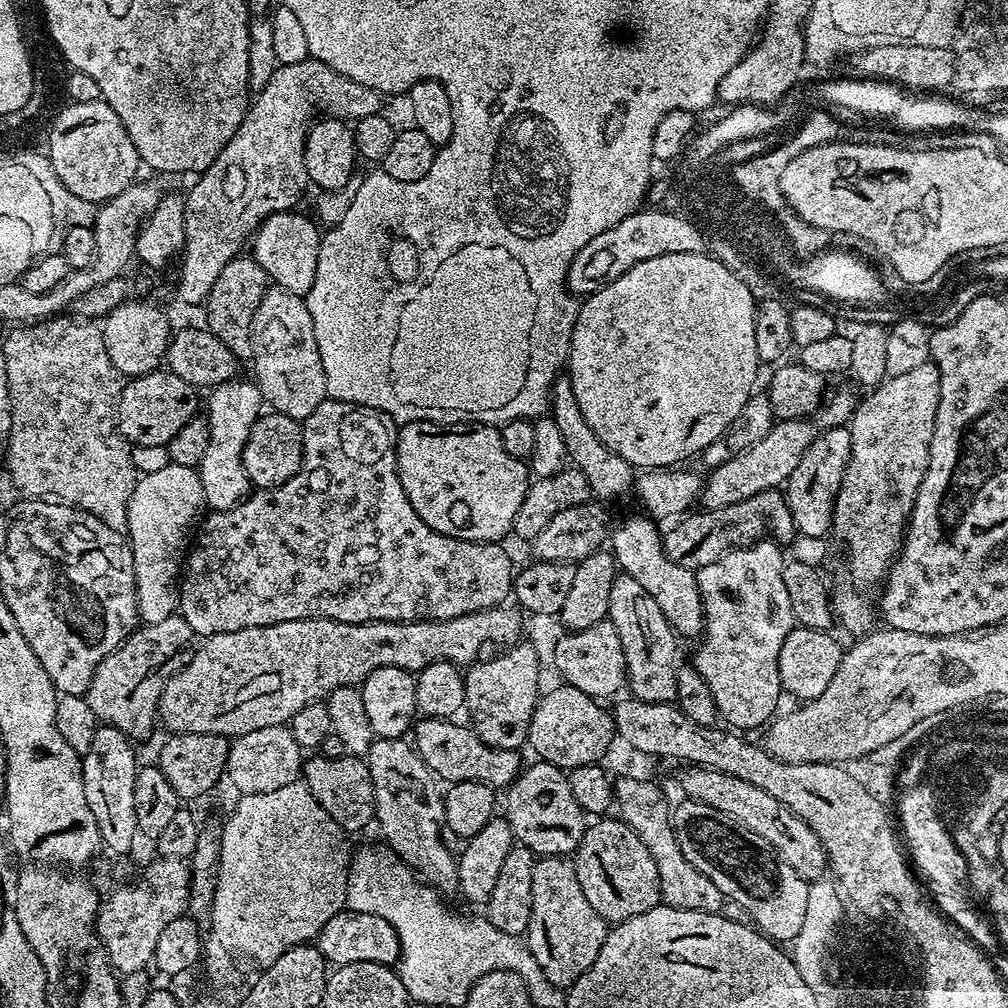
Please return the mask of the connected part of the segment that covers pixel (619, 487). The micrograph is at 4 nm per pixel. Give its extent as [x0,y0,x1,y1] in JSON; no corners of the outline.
[550,374,634,501]

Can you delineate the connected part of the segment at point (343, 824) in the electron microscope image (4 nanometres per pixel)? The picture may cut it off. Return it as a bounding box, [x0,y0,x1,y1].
[302,754,376,834]

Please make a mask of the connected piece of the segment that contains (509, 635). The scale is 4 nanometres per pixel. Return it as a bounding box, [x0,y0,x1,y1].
[158,606,521,738]

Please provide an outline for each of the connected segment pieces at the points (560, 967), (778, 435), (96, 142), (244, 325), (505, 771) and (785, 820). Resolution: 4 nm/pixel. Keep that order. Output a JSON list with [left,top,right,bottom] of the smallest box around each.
[[526,856,609,990],[702,388,858,509],[48,99,142,206],[206,254,269,357],[414,718,522,790],[680,766,830,881]]

